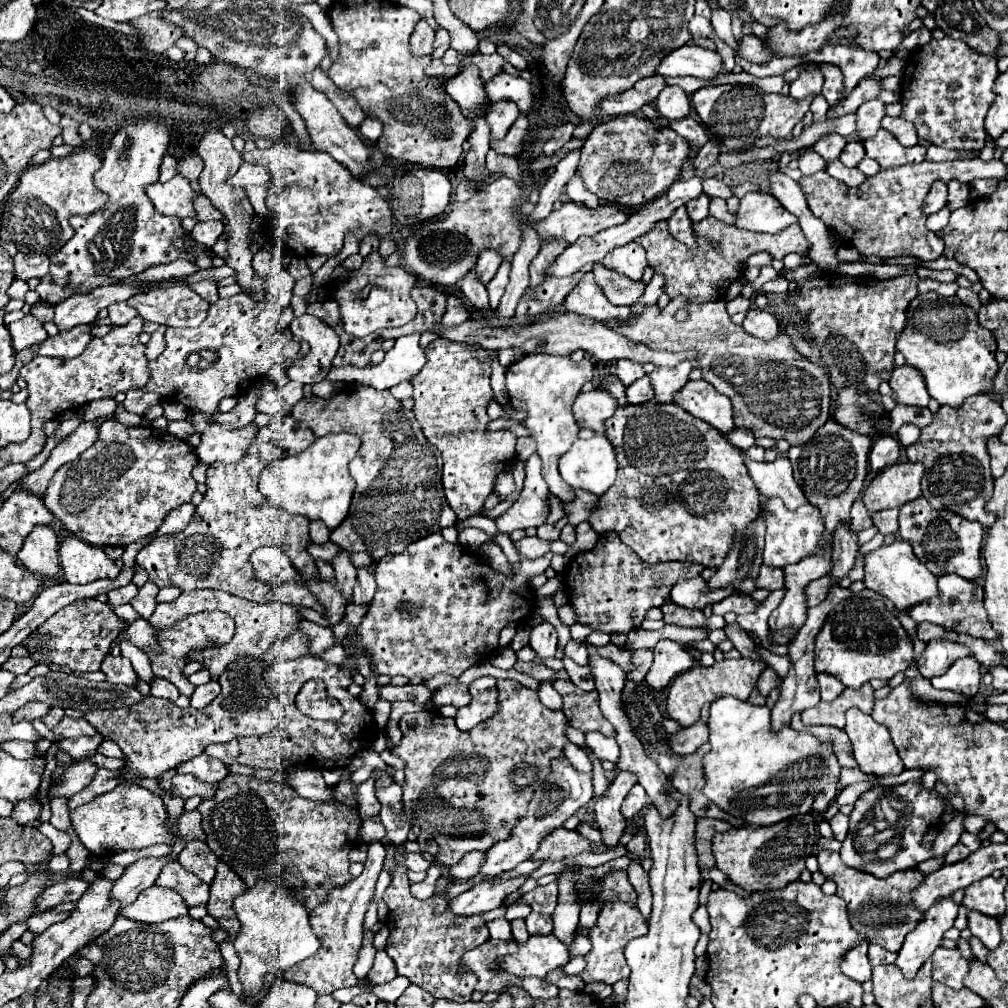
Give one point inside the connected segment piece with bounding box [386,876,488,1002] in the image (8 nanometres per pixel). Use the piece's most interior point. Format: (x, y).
(427, 941)

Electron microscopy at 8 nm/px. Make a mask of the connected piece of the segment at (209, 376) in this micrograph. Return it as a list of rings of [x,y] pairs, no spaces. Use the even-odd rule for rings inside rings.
[[[248,294],[220,298],[210,306],[206,320],[198,328],[166,330],[166,350],[148,364],[152,376],[144,390],[212,416],[224,396],[240,396],[266,376],[272,366],[298,354],[300,344],[292,334],[276,330],[280,314],[282,308],[270,296],[262,304],[250,300]],[[190,354],[200,354],[200,362],[190,364]]]

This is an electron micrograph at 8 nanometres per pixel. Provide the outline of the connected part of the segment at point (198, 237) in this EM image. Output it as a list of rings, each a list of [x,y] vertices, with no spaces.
[[[210,220],[210,222],[198,222],[194,226],[194,230],[190,232],[190,236],[198,242],[198,244],[204,244],[206,248],[212,248],[216,244],[216,240],[220,238],[224,230],[224,224],[222,222],[216,222],[216,220]]]

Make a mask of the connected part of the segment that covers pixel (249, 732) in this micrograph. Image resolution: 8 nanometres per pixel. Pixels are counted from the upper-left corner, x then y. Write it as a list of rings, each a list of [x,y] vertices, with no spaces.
[[[240,656],[230,662],[226,672],[218,678],[224,690],[204,710],[178,708],[170,700],[148,696],[140,702],[140,706],[92,710],[86,712],[84,718],[104,738],[114,738],[124,752],[130,752],[130,762],[126,762],[119,771],[124,782],[133,783],[137,777],[156,778],[162,772],[202,754],[208,744],[230,742],[242,736],[262,736],[274,730],[284,718],[284,704],[264,682],[264,672],[268,672],[268,666],[262,664],[262,658]]]

